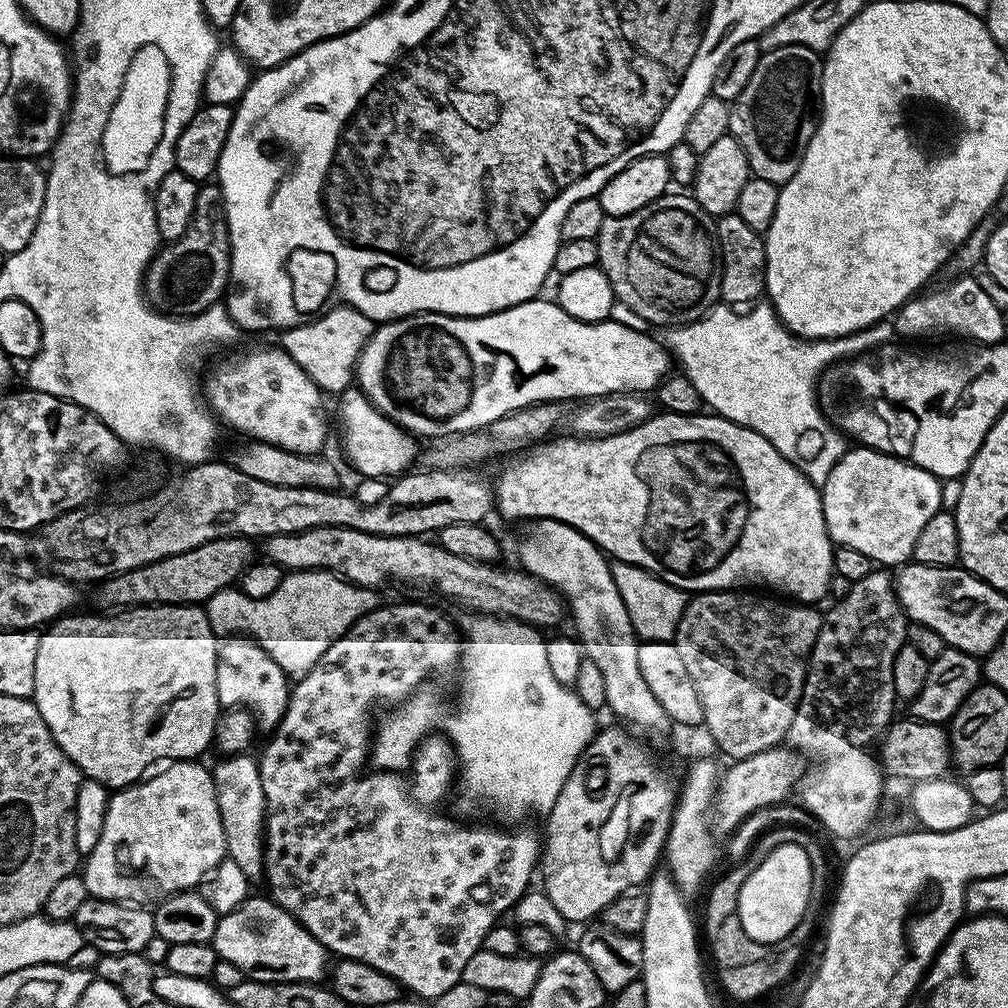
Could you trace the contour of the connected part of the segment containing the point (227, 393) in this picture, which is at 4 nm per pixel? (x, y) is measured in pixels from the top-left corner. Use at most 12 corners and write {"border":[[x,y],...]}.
{"border":[[283,347],[233,351],[203,377],[215,419],[315,457],[318,385]]}

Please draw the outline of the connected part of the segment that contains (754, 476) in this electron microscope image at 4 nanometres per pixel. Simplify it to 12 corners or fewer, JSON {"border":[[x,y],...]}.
{"border":[[661,411],[494,480],[686,594],[828,596],[822,492]]}

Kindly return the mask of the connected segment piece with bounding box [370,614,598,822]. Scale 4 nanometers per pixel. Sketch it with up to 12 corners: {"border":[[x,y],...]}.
{"border":[[462,624],[453,712],[417,691],[370,764],[437,732],[472,808],[552,811],[598,731],[531,624]]}

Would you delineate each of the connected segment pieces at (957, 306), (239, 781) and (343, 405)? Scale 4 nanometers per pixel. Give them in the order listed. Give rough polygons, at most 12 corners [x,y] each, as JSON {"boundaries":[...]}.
{"boundaries":[[[972,274],[907,300],[895,335],[1005,339],[995,298]],[[251,755],[211,769],[227,859],[264,874],[264,791]],[[339,393],[340,440],[361,477],[396,478],[418,460],[417,437]]]}

